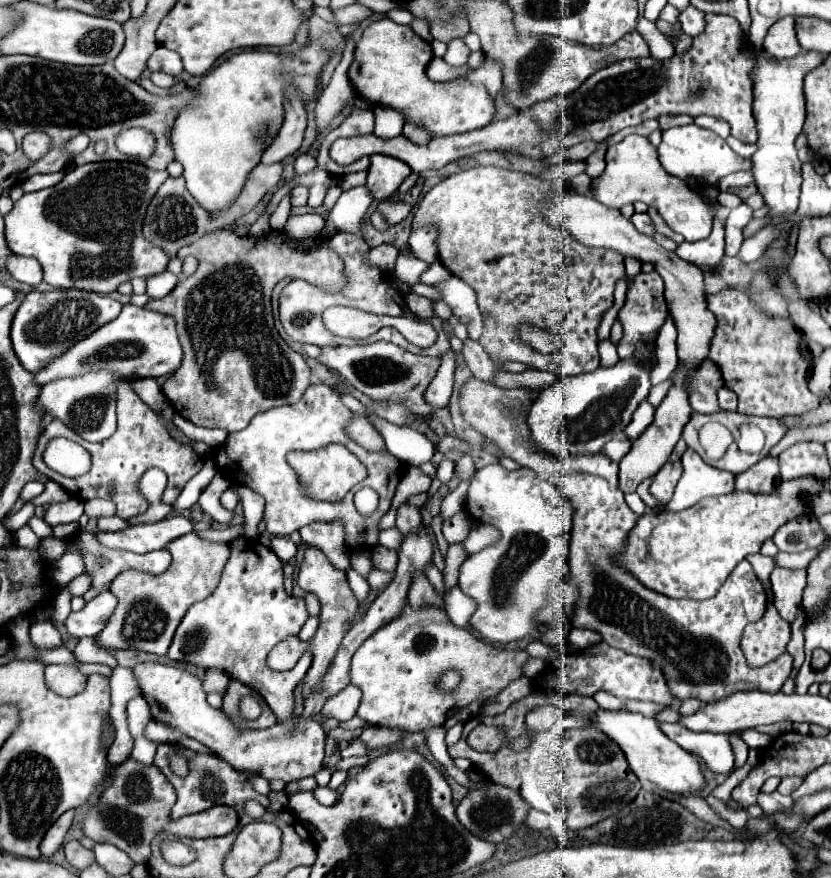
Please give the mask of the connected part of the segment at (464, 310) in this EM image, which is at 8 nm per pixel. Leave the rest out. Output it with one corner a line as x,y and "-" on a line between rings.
452,276
450,280
436,284
436,288
442,292
442,300
452,308
452,312
458,318
462,318
462,316
470,318
468,334
472,340
478,340
482,336
482,330
484,330
484,316
476,304
474,290
458,276

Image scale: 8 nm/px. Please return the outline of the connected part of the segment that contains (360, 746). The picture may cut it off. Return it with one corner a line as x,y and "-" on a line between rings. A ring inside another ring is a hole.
354,738
354,740
350,742
350,746
341,750
340,754
342,758
348,758
354,756
354,754
370,754
370,752
372,752
372,750
370,750
360,738

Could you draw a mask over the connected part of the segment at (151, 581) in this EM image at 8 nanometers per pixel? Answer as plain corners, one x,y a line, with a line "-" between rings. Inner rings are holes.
194,532
172,540
168,544
168,550
172,554
172,564
168,566
166,572
154,576
154,574
148,574
148,572
142,572
142,570
124,570
110,584
110,592
118,598
118,606
116,606
114,614
110,616
108,624
104,626
104,632
100,632
100,636
96,638
98,646
102,646
102,648
132,648
132,650
142,650
142,652
152,652
152,654
164,656
168,652
170,642
172,642
174,630
180,624
186,610
194,602
208,598
216,590
216,584
220,582
220,576
222,576
222,570
224,570
228,558
230,558
228,544
204,542

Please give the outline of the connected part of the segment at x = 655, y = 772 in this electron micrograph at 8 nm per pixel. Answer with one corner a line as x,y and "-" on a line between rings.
598,708
598,712
590,718
590,724
598,732
604,732
612,742
616,742
620,746
632,772
640,780
650,780
650,782
658,784
662,790
672,792
672,794
682,794
682,796
690,796
692,792
696,792
704,786
704,776
700,772
698,758
688,754
686,750
682,750
676,742
672,742
660,730
660,726
654,718
648,718
638,712
630,712
630,710

